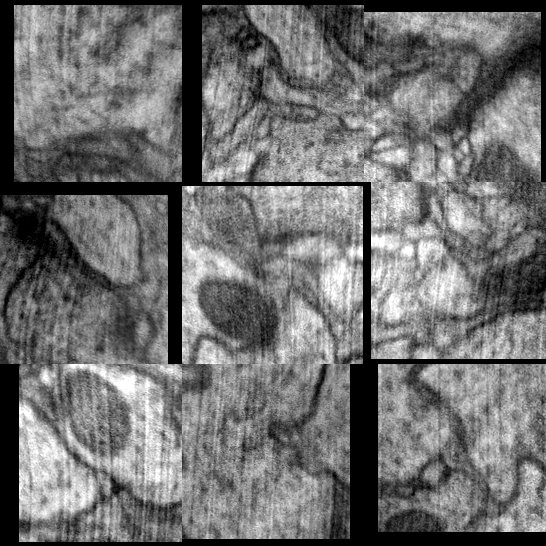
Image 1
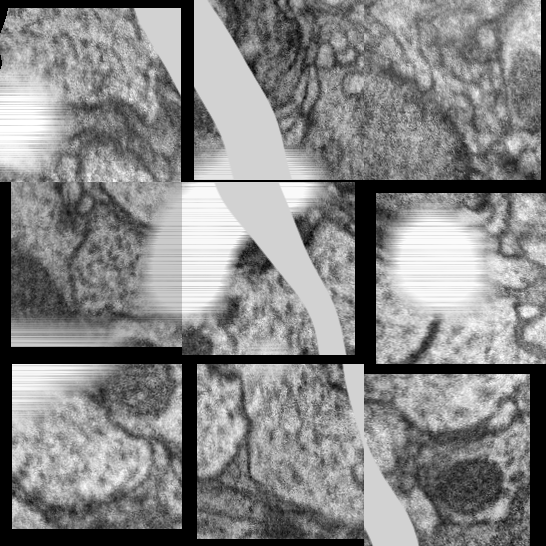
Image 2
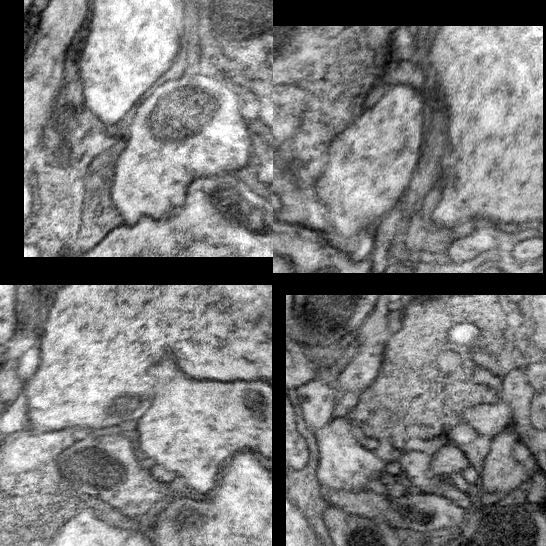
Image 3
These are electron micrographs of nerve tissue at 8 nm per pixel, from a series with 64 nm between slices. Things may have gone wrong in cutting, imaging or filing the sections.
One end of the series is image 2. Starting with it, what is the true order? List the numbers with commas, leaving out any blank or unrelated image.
2, 1, 3

